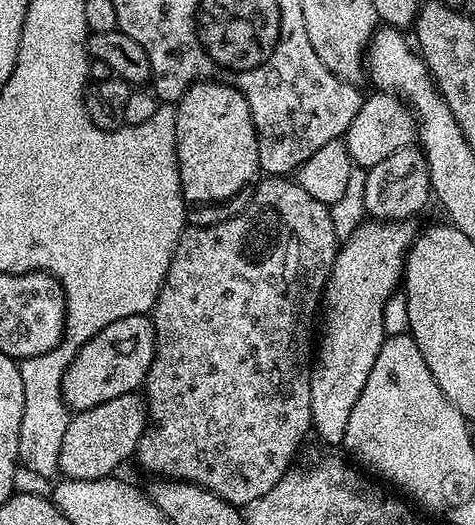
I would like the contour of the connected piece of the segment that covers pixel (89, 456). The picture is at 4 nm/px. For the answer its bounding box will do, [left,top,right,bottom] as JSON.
[59,393,147,480]

